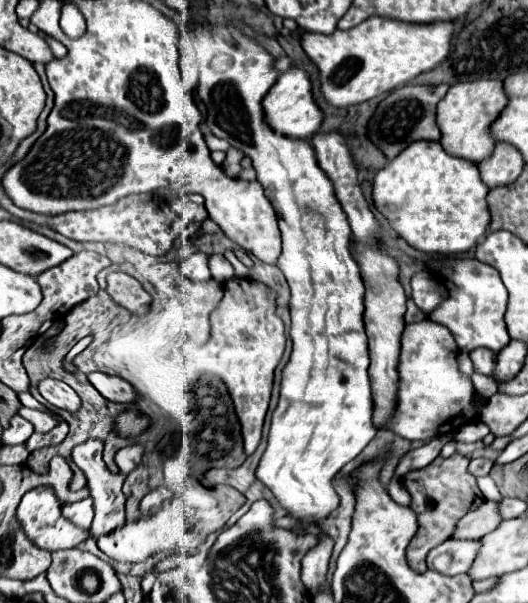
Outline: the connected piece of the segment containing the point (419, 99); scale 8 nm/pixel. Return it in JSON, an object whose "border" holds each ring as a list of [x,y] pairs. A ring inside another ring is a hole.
{"border":[[[448,84],[442,86],[402,86],[390,92],[376,108],[368,122],[370,142],[388,158],[396,158],[408,144],[416,140],[440,140],[440,130],[436,126],[436,106],[446,96]]]}

